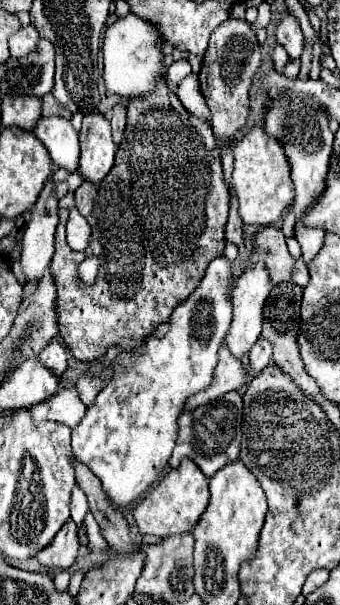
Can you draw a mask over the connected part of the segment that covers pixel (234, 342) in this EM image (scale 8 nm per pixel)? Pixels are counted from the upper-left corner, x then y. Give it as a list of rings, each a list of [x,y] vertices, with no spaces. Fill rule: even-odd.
[[[256,265],[248,271],[244,271],[238,279],[236,279],[236,285],[232,289],[232,307],[234,307],[234,317],[232,317],[232,325],[230,325],[230,331],[226,335],[226,345],[230,347],[230,351],[236,355],[236,357],[242,357],[246,351],[250,351],[250,347],[256,343],[256,339],[260,337],[260,331],[262,331],[262,309],[264,309],[264,303],[272,291],[272,281],[270,281],[270,275],[268,275],[268,269],[266,265]]]

